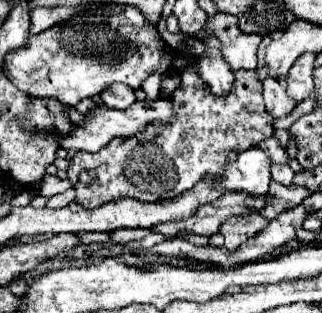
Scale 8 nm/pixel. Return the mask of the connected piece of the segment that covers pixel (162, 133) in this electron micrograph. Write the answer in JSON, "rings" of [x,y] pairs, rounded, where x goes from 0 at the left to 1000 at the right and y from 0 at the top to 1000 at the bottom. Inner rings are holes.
{"rings":[[[578,217],[528,326],[540,339],[540,377],[522,396],[453,403],[416,441],[354,441],[354,454],[298,492],[230,492],[211,530],[211,575],[255,665],[286,671],[366,633],[422,633],[435,645],[547,633],[646,556],[689,562],[702,530],[720,524],[752,479],[801,466],[807,447],[851,428],[851,377],[826,364],[814,262],[789,224],[739,224],[714,300],[683,313],[652,294],[602,217]],[[255,543],[298,543],[298,575],[286,588],[242,581]]]}

